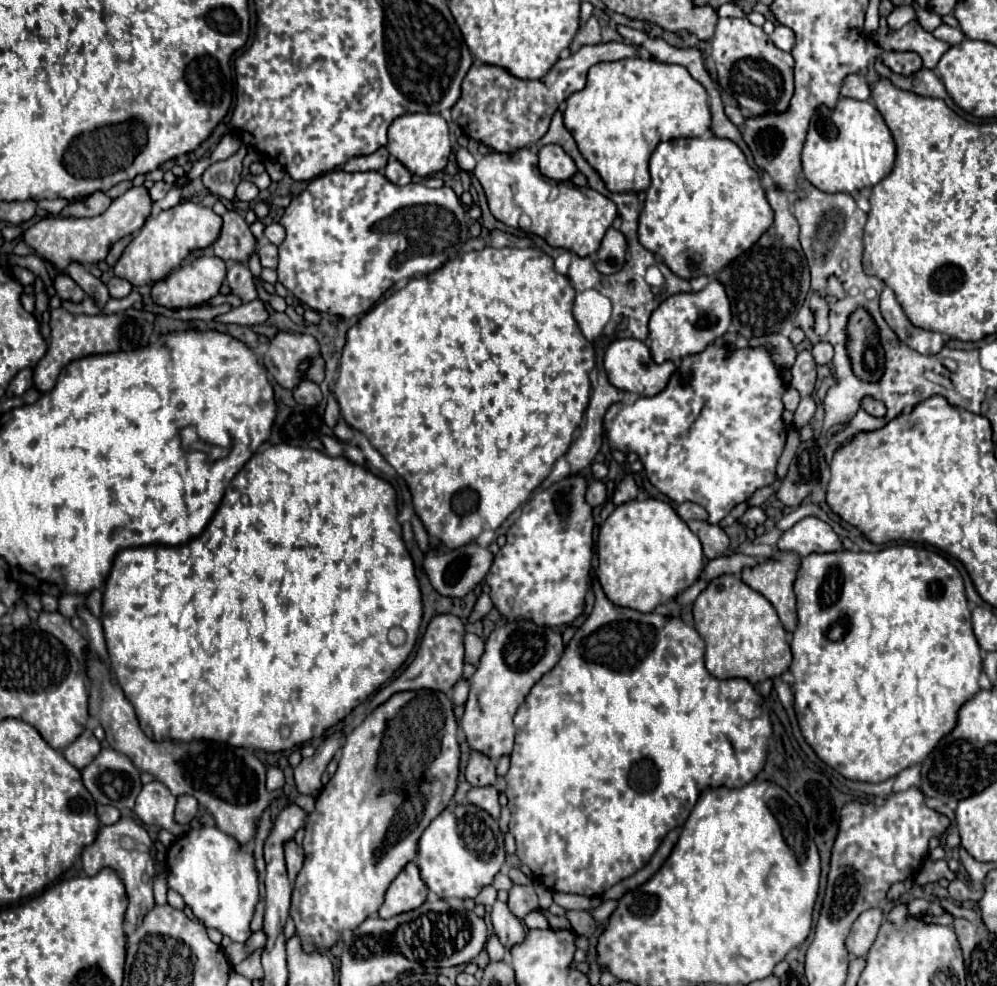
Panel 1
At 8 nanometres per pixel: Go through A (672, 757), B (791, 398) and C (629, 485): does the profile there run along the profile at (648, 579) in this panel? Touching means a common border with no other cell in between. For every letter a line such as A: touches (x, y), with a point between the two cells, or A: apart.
A: touches (622, 606)
B: apart
C: touches (626, 502)

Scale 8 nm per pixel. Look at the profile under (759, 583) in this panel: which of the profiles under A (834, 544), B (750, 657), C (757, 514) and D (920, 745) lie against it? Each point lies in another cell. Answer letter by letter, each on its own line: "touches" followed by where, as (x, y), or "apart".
A: touches (790, 551)
B: touches (768, 602)
C: apart
D: touches (795, 597)

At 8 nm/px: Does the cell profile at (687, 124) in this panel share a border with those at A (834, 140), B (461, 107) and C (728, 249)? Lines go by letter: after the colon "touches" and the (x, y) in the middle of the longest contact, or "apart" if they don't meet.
A: apart
B: touches (587, 74)
C: touches (666, 141)

